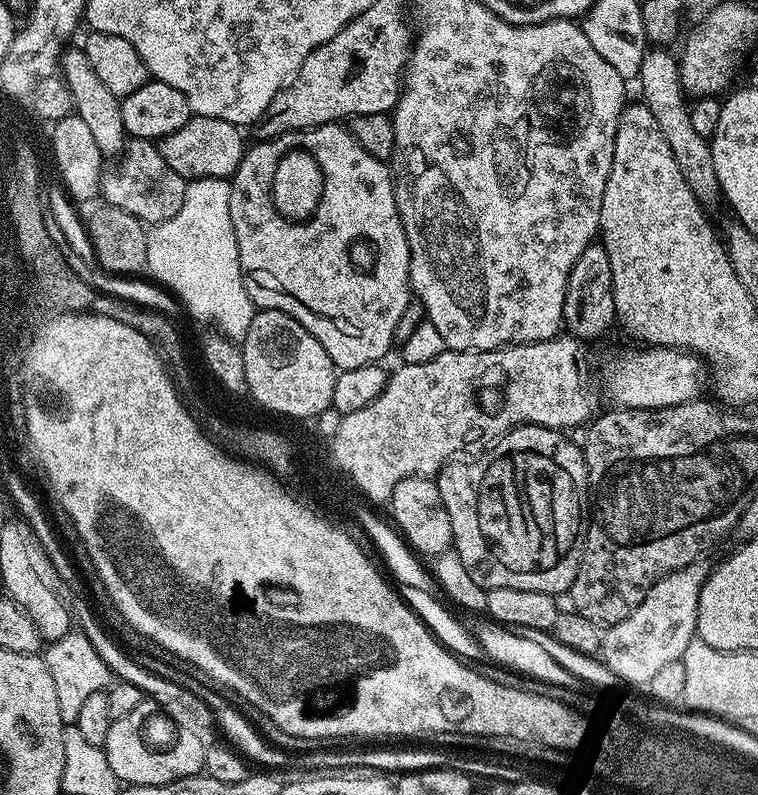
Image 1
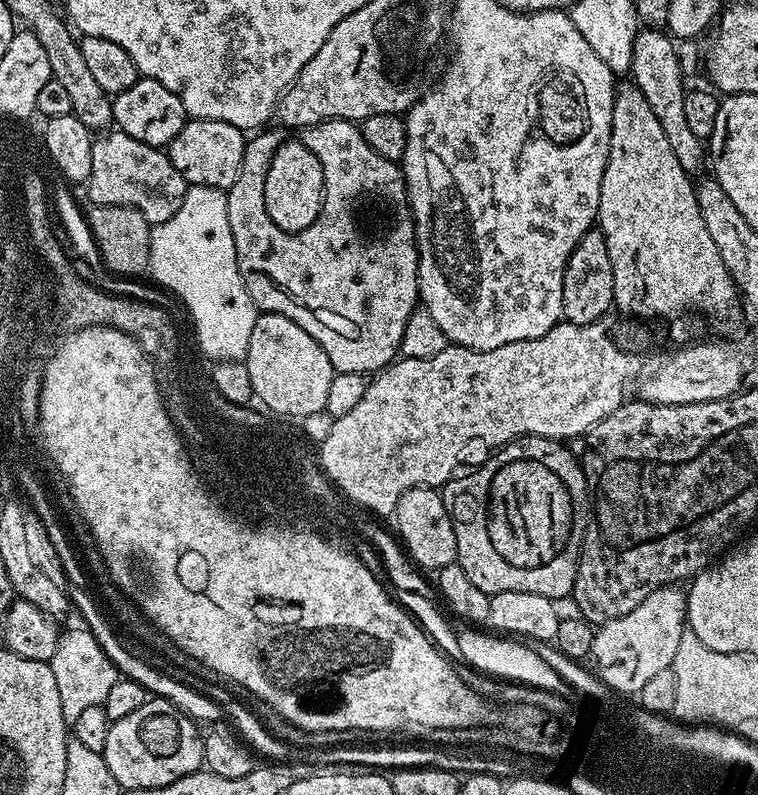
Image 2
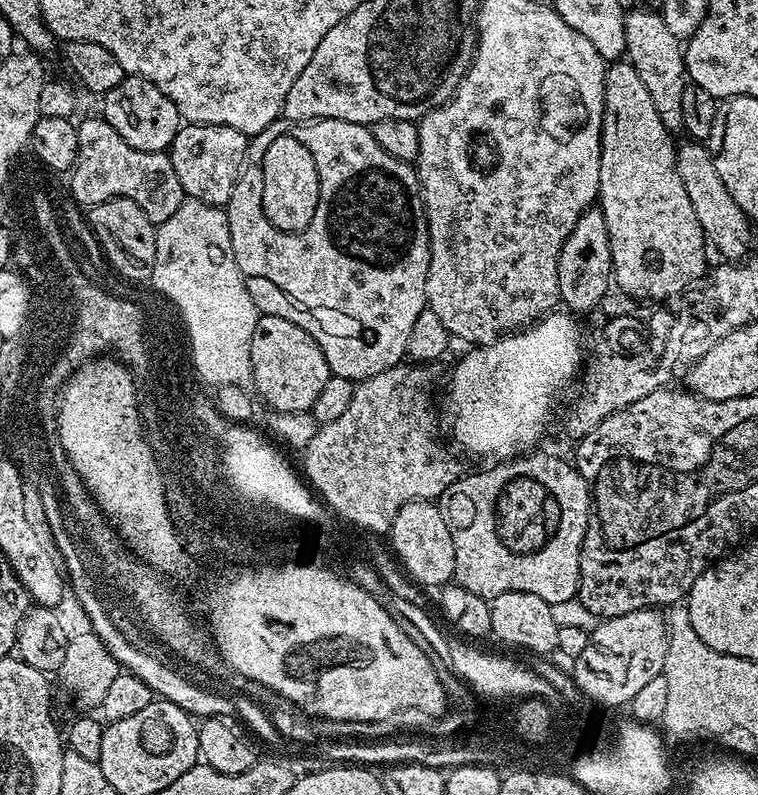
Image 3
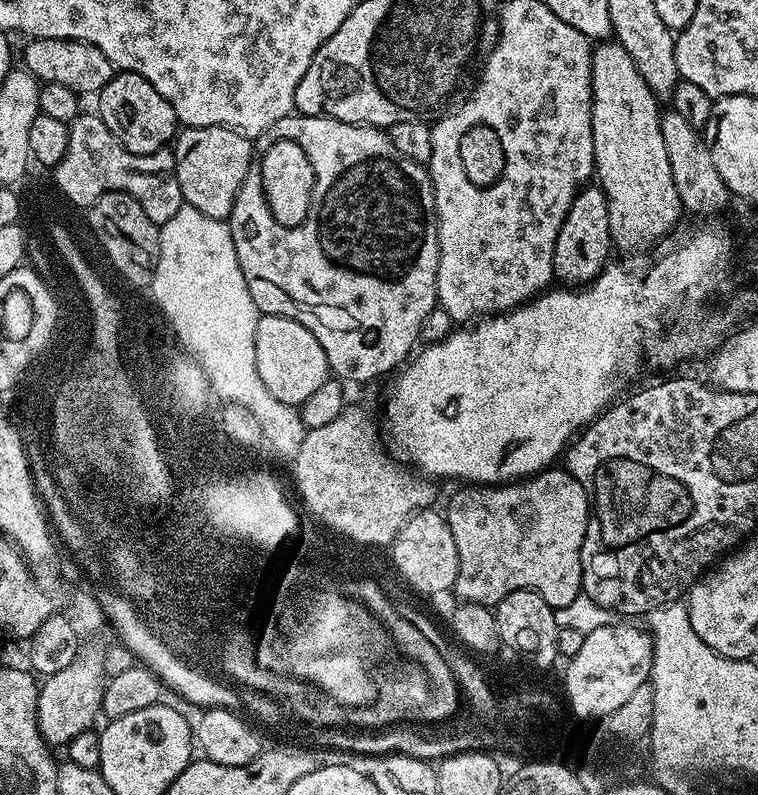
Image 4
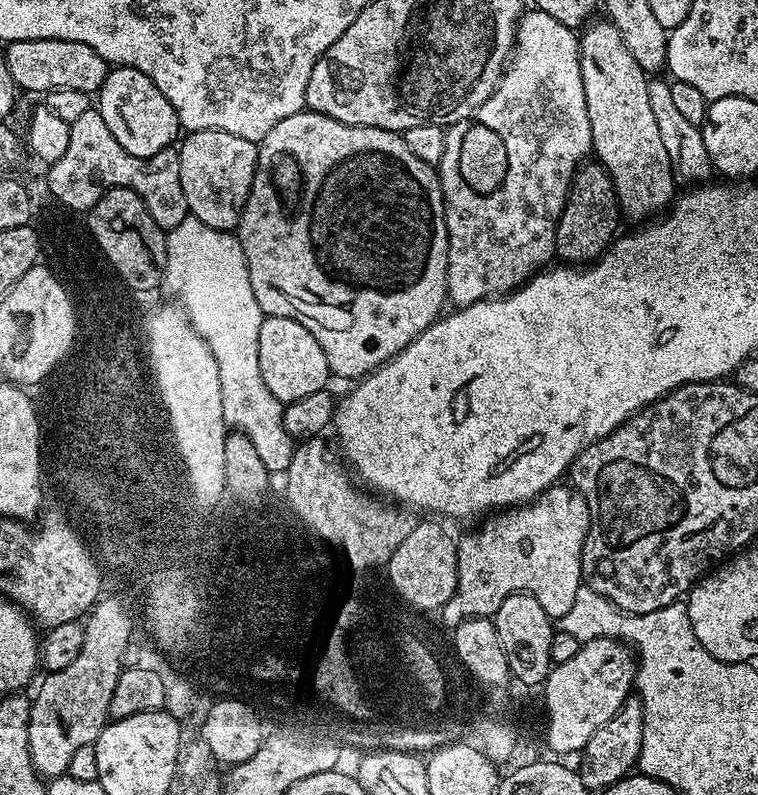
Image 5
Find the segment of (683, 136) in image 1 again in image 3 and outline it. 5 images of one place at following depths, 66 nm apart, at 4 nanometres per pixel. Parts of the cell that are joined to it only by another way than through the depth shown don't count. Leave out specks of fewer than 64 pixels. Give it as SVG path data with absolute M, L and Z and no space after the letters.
M640 6L624 17L626 26L627 63L638 70L638 78L642 78L646 90L650 90L650 98L654 102L654 110L658 110L658 118L662 118L662 126L676 134L683 129L682 122L682 90L690 82L684 70L684 50L682 42L670 34L666 22L662 22L659 11Z

